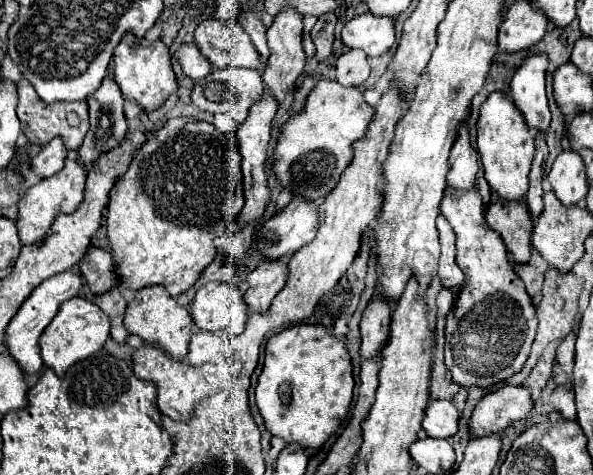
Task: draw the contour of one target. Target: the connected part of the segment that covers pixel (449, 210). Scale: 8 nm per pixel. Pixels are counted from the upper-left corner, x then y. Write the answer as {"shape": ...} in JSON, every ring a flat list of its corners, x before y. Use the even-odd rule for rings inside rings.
{"shape":[[446,187,440,213,448,219,456,233,456,263,466,275,464,287,446,317,446,345,444,355,454,383,464,387,490,387,510,379,518,373,534,343,536,311,524,289,522,279,512,269,502,239,484,219,484,203,480,193,450,191]]}

